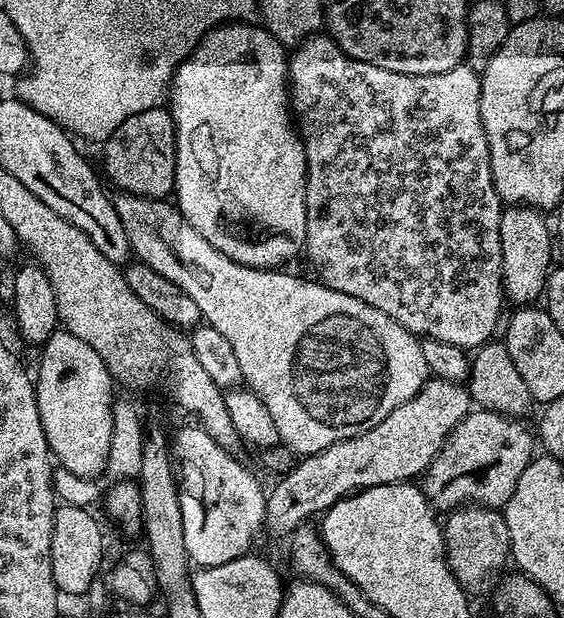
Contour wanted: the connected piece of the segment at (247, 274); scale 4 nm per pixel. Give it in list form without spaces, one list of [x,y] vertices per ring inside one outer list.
[[[119,194],[119,197],[117,195],[114,197],[113,203],[117,210],[117,218],[121,218],[121,226],[125,226],[125,234],[131,243],[132,253],[142,263],[148,264],[153,270],[157,270],[157,274],[161,274],[161,278],[169,278],[169,282],[181,286],[181,290],[185,290],[185,294],[189,294],[189,298],[193,298],[193,302],[197,302],[203,320],[214,327],[218,333],[223,334],[226,341],[233,346],[238,365],[241,366],[242,383],[250,391],[256,392],[261,398],[261,402],[265,402],[265,407],[269,409],[273,423],[277,426],[280,441],[290,448],[292,453],[298,454],[300,457],[312,456],[314,452],[325,450],[345,438],[353,438],[357,434],[365,434],[365,430],[373,430],[373,426],[377,426],[377,422],[389,418],[389,414],[393,414],[393,410],[397,410],[397,406],[409,402],[409,398],[416,396],[427,383],[429,373],[420,337],[413,335],[409,330],[405,330],[405,326],[393,322],[393,318],[389,318],[389,314],[381,314],[381,310],[377,310],[349,294],[341,294],[314,279],[312,279],[313,281],[298,280],[297,277],[290,276],[287,270],[250,268],[225,258],[225,254],[221,254],[221,250],[209,246],[209,242],[205,242],[205,238],[201,238],[201,234],[197,234],[197,230],[193,230],[193,226],[189,226],[186,218],[179,213],[178,207],[166,199],[147,200],[144,196]]]

